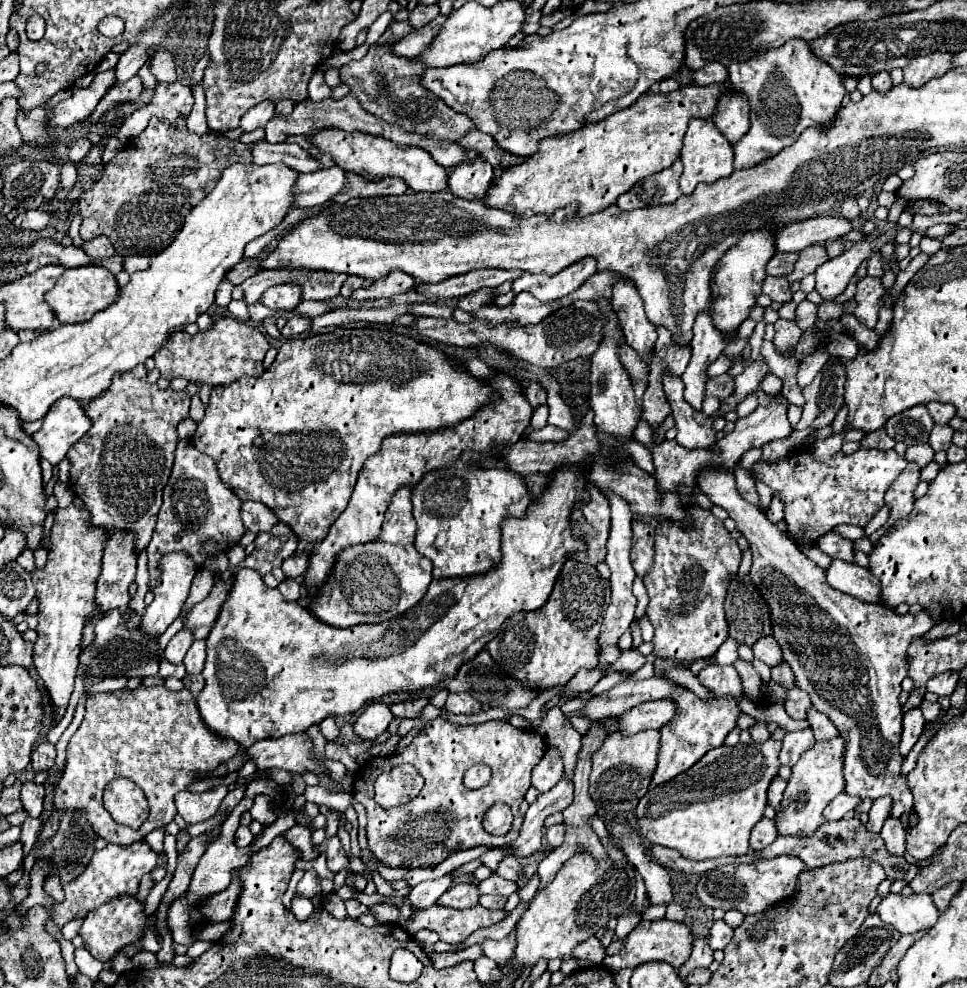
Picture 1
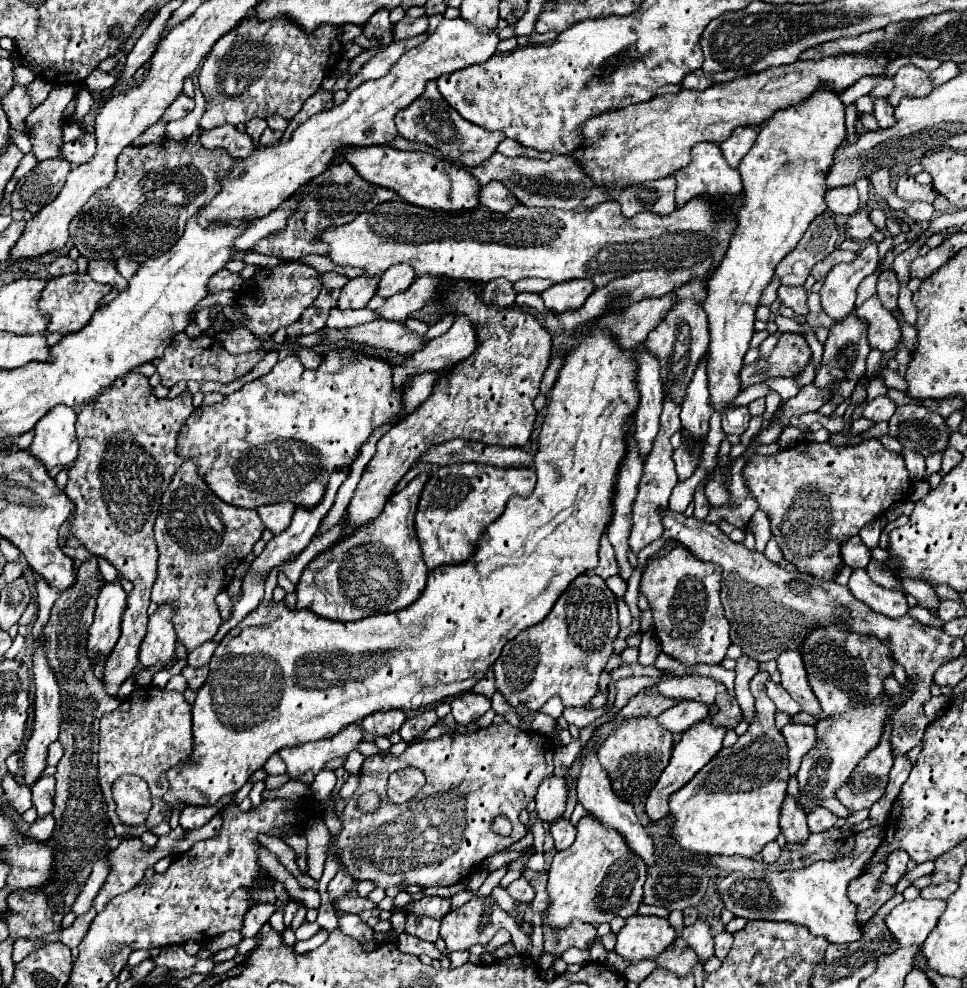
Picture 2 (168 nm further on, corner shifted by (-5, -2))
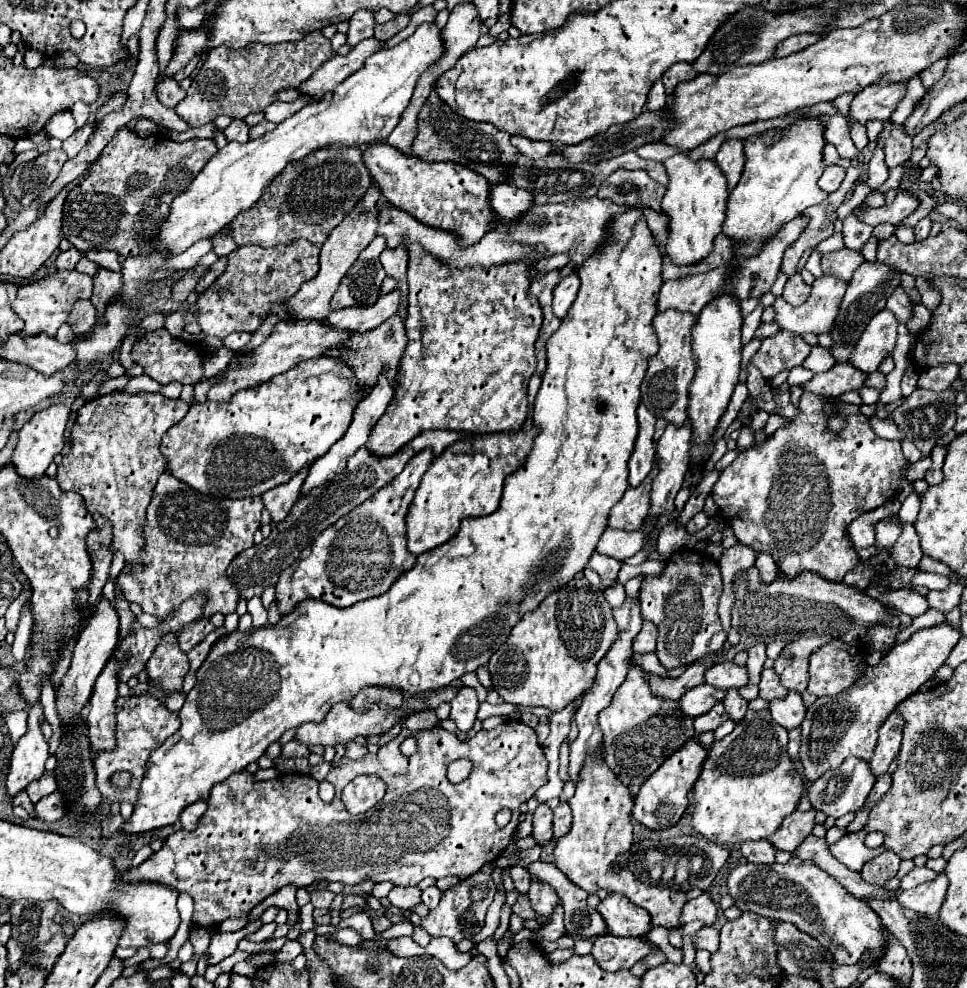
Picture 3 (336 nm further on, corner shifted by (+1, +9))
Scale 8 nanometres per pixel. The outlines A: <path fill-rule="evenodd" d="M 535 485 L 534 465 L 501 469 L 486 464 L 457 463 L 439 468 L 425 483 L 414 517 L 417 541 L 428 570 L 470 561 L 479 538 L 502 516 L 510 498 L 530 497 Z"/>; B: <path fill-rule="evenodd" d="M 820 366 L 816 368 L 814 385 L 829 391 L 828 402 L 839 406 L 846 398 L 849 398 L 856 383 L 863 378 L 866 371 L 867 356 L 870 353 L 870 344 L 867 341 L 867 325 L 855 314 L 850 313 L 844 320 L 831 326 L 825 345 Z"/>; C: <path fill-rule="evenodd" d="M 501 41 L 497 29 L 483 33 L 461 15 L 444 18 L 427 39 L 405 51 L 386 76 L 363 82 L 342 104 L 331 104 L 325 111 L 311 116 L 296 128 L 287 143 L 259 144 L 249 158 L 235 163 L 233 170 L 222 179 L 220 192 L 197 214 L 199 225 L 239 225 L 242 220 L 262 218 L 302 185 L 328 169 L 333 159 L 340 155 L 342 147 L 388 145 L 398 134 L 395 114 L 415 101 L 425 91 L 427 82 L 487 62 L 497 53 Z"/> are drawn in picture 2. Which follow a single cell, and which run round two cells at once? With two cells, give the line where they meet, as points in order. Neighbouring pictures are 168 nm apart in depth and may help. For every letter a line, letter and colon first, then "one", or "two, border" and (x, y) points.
A: one
B: one
C: one

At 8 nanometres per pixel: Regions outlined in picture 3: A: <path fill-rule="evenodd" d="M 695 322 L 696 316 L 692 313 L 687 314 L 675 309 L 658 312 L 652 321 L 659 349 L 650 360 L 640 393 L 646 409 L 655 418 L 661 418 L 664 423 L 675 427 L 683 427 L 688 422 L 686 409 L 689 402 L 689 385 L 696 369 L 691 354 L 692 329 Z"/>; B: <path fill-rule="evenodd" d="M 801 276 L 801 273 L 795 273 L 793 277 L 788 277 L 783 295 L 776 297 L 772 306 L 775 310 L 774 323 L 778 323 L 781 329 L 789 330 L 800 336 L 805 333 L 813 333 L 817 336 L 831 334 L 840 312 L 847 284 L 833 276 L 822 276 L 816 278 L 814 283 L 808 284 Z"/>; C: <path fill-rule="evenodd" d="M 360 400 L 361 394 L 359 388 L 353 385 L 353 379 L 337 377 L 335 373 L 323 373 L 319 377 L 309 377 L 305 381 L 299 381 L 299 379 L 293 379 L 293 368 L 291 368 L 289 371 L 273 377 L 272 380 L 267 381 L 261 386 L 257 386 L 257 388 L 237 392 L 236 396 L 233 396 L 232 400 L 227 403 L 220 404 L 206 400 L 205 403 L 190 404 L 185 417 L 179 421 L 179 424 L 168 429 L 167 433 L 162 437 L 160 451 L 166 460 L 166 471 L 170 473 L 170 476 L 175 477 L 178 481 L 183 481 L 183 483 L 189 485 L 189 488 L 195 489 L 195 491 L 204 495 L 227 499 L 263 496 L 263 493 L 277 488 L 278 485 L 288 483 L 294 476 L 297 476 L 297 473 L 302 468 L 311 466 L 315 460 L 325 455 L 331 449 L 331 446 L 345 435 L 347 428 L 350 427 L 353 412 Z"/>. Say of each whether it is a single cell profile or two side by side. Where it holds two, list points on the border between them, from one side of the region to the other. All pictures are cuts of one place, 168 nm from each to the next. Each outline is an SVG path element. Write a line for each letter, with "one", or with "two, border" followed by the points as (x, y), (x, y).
A: one
B: two, border (812, 284), (810, 294), (799, 305), (792, 305), (784, 300), (782, 296)
C: one

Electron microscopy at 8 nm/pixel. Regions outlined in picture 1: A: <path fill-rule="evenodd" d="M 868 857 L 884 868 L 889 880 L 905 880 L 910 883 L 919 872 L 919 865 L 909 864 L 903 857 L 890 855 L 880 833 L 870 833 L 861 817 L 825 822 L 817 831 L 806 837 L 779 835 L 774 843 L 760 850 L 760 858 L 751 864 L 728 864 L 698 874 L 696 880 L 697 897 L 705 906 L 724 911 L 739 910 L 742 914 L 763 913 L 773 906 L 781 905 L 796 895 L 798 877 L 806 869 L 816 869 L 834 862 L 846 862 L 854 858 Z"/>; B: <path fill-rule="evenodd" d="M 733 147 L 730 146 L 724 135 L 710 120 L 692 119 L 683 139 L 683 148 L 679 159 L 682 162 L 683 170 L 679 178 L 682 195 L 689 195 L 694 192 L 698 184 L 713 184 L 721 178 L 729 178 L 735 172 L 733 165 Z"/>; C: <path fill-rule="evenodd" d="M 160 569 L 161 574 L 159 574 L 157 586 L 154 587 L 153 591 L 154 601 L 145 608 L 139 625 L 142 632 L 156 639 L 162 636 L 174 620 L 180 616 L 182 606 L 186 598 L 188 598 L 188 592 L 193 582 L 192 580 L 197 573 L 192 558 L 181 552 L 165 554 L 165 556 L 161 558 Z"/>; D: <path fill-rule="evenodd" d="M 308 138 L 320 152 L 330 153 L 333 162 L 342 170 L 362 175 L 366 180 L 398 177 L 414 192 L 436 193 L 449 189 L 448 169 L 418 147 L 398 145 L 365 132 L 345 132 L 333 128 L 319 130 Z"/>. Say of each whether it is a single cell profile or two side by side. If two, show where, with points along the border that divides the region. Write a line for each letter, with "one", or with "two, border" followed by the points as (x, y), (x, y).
A: two, border (772, 859), (783, 854), (793, 855), (807, 868)
B: one
C: one
D: one

